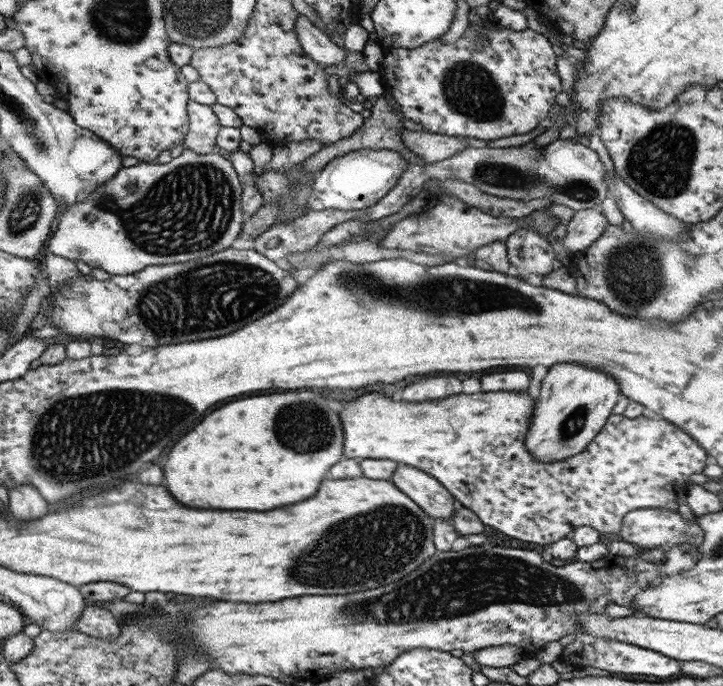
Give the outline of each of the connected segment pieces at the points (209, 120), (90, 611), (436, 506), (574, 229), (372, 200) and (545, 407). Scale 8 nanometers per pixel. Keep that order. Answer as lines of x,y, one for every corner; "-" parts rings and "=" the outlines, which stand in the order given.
189,101
189,134
184,147
198,154
214,153
221,123
212,106
=
93,605
84,607
83,612
73,624
76,631
101,639
118,637
119,623
106,608
=
400,464
389,479
433,519
440,517
447,521
454,517
457,500
438,479
426,471
=
588,208
576,212
566,226
566,236
558,239
562,250
581,254
594,244
606,230
609,222
603,210
=
360,149
334,160
330,160
314,177
313,192
303,207
304,211
322,211
338,209
344,211
362,210
372,207
388,194
398,179
409,166
409,162
400,156
400,153
382,149
379,151
=
576,364
552,366
540,384
540,396
534,405
530,427
524,439
526,450
538,462
560,462
580,454
602,430
618,402
620,388
610,374
586,370

